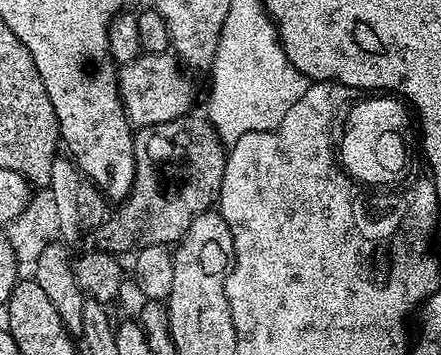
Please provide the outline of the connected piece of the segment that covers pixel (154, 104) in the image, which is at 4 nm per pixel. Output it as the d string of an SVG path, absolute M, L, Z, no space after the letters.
M167 52L141 54L133 62L118 69L119 97L127 120L132 126L136 129L155 130L161 124L183 119L192 111L191 103L195 100L195 88L182 70L184 71L180 61Z

